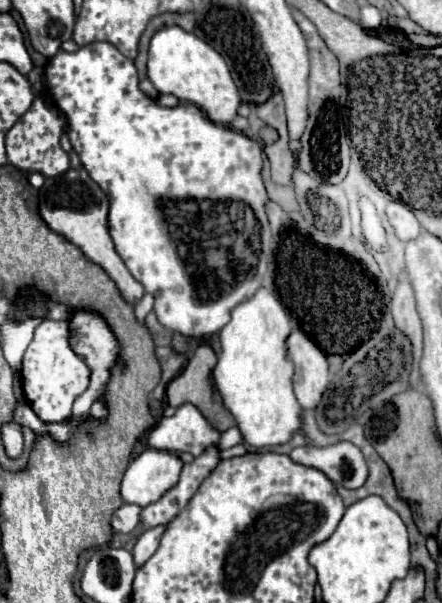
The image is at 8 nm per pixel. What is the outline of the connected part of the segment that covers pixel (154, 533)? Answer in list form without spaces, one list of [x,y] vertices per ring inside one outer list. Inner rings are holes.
[[[155,526],[155,528],[151,528],[139,536],[139,540],[133,548],[133,560],[135,560],[137,568],[141,568],[155,554],[163,532],[165,532],[165,526]]]

